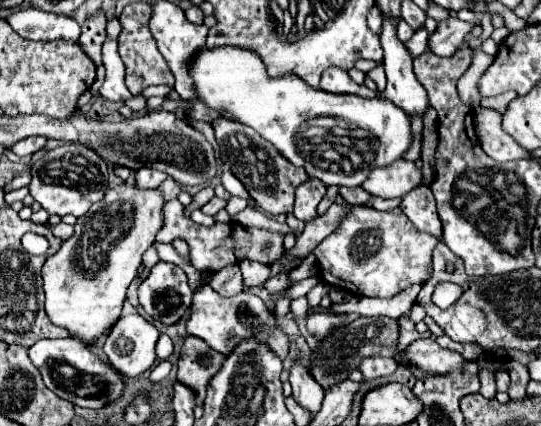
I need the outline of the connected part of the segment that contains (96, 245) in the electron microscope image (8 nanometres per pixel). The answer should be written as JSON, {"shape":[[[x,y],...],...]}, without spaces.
{"shape":[[[120,184],[110,188],[102,202],[92,204],[92,208],[78,218],[74,234],[56,254],[46,258],[42,268],[46,314],[52,324],[70,330],[72,336],[84,344],[96,342],[116,324],[142,254],[154,244],[154,236],[164,226],[162,206],[164,198],[158,188],[140,190]]]}

